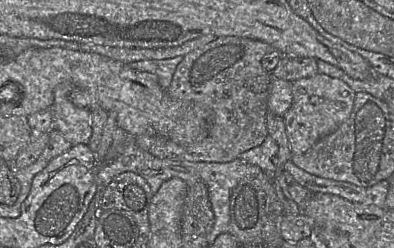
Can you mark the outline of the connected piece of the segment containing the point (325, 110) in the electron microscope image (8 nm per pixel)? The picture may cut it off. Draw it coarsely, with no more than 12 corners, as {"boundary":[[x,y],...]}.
{"boundary":[[326,74],[291,82],[293,155],[350,116],[355,92]]}

